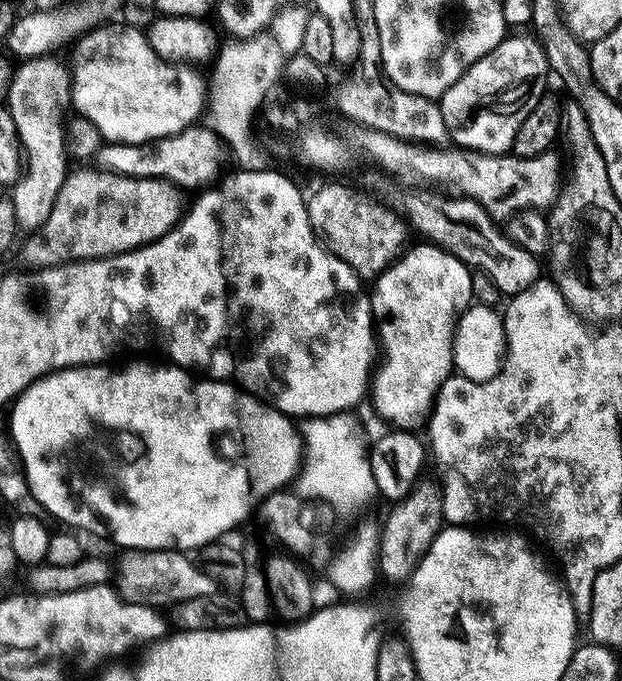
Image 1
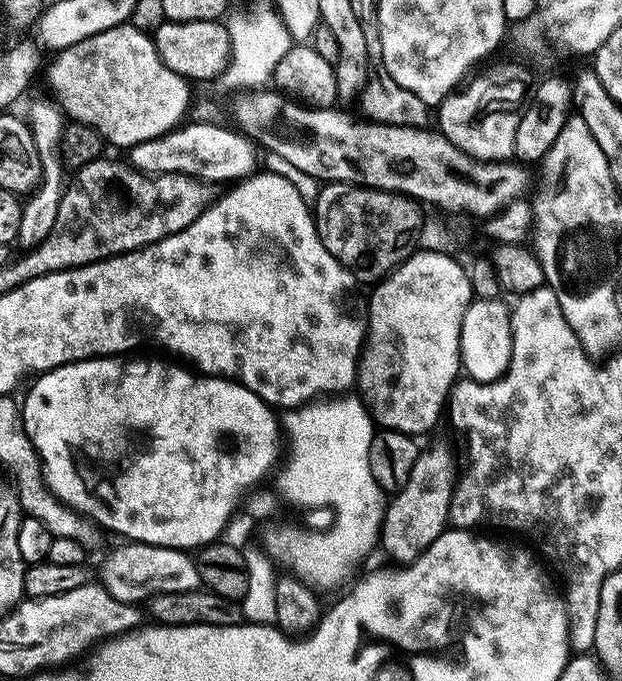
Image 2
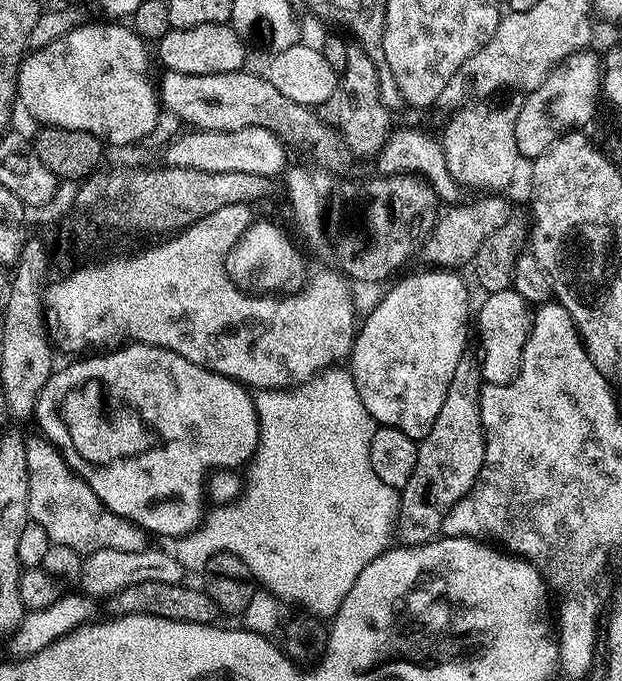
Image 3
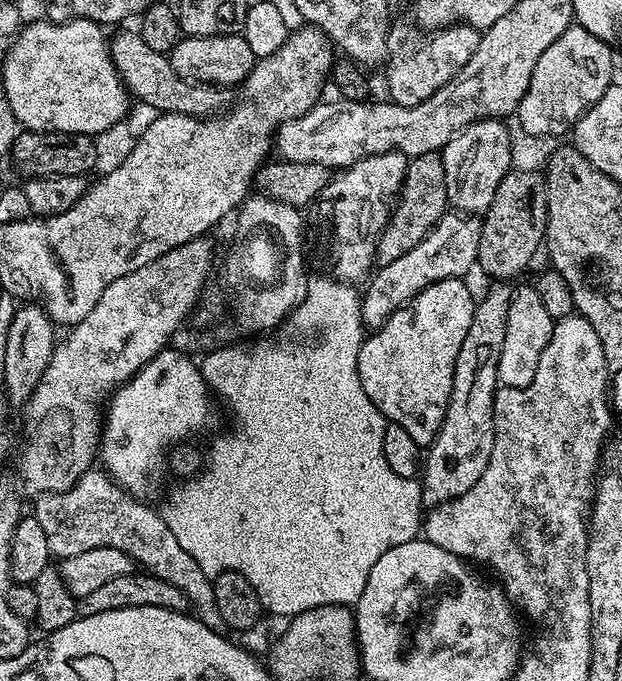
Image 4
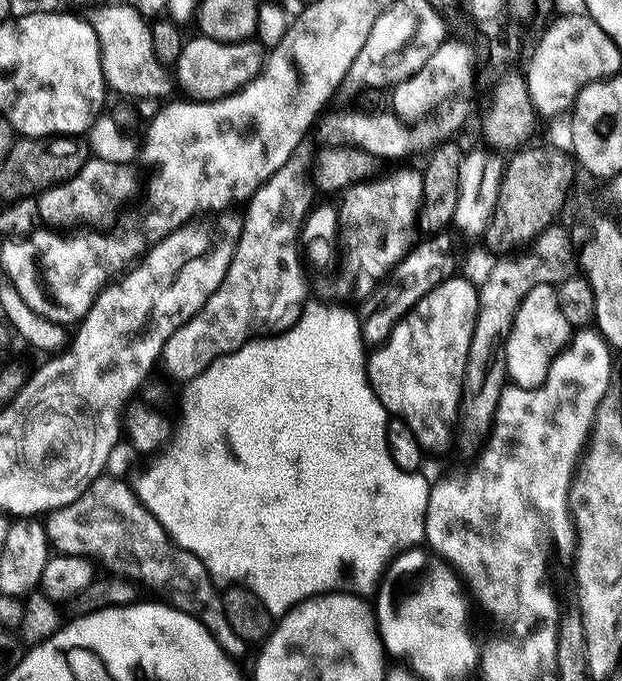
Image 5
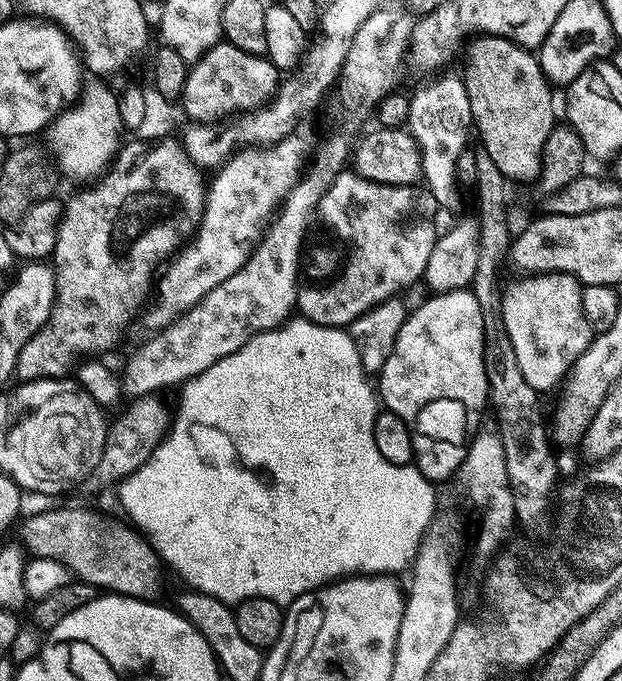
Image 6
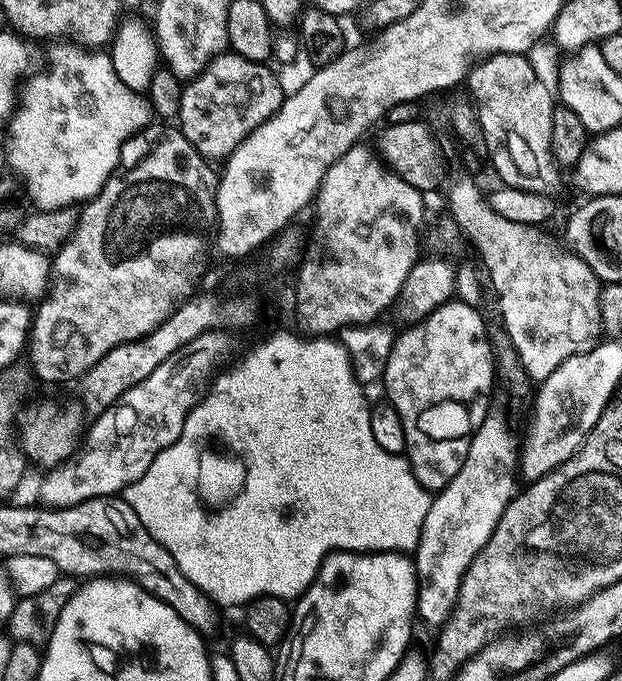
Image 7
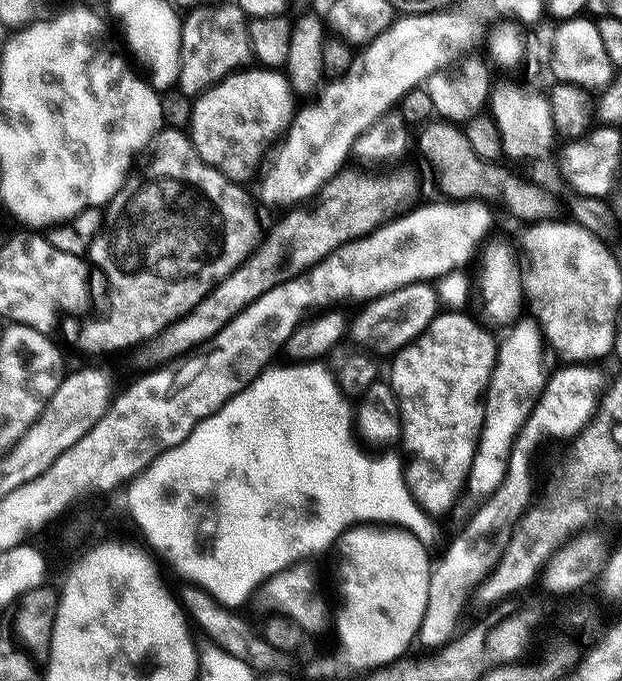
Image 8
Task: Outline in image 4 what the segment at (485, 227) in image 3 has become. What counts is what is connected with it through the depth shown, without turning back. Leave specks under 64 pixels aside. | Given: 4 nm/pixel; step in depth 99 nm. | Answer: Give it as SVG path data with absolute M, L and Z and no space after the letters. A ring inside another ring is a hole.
M455 210L445 211L444 216L438 218L436 225L428 231L426 238L414 246L414 250L406 250L402 258L394 258L394 262L379 265L371 273L367 281L368 289L363 289L360 301L365 329L375 330L383 326L399 308L426 290L426 286L467 277L467 272L477 267L480 225L481 221L475 215Z

